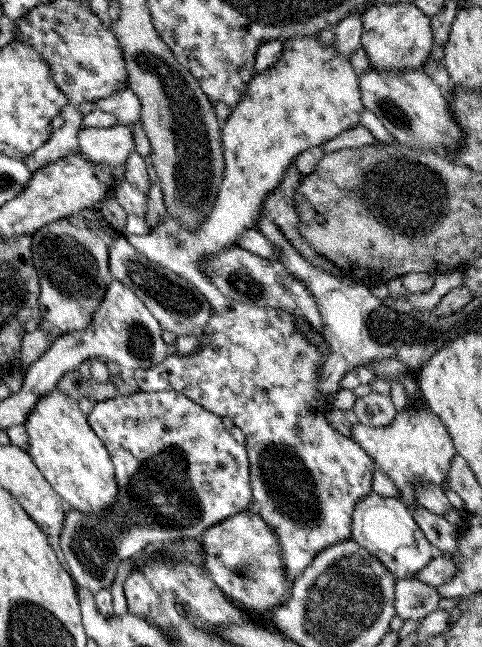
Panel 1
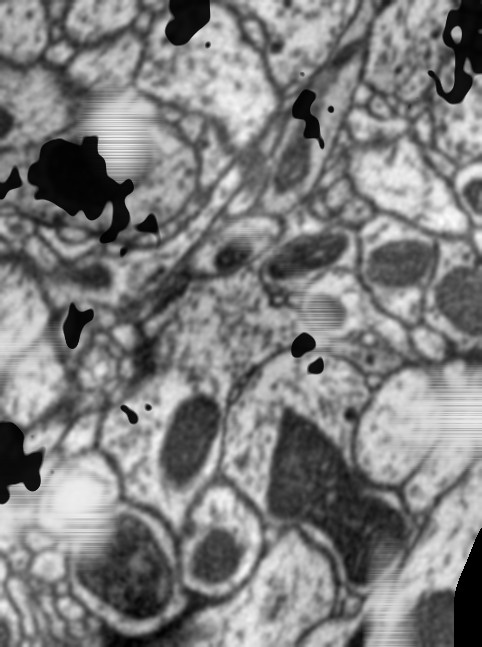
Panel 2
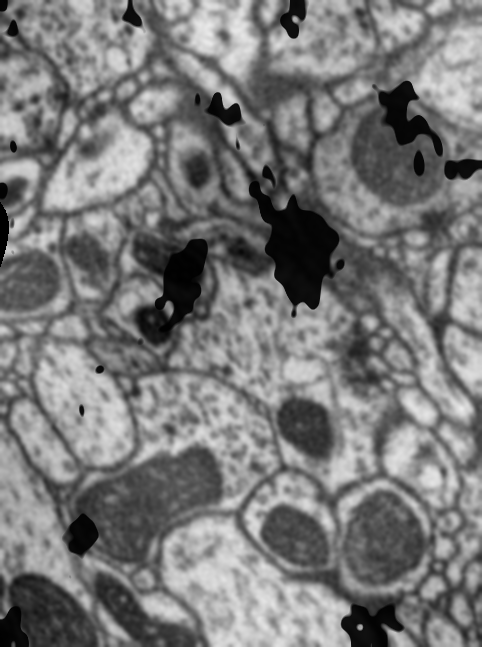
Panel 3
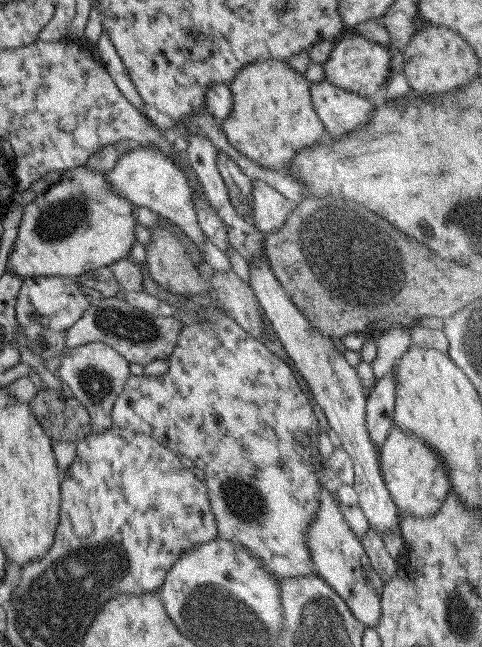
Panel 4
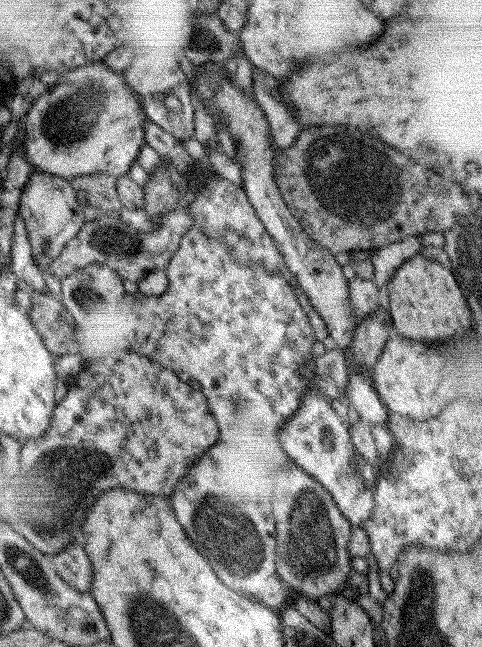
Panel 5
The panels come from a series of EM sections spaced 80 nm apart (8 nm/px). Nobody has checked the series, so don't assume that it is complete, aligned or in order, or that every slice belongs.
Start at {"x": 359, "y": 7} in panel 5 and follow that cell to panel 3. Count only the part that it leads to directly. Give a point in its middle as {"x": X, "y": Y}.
{"x": 394, "y": 23}

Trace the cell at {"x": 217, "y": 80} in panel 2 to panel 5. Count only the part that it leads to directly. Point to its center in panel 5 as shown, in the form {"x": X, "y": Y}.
{"x": 289, "y": 13}

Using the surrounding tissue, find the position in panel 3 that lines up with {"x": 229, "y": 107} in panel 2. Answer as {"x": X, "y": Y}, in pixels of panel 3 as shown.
{"x": 292, "y": 88}

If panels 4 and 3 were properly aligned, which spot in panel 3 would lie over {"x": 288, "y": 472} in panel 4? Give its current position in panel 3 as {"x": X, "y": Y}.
{"x": 336, "y": 377}

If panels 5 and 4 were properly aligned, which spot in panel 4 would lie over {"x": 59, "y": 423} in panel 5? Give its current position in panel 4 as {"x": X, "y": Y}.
{"x": 60, "y": 528}

